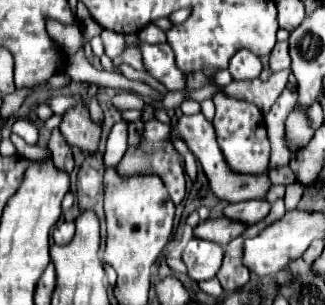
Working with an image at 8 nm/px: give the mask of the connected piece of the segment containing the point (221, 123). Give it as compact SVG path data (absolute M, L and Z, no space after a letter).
M218 90L214 96L216 106L216 118L214 118L214 130L218 138L218 146L226 158L226 164L236 174L264 174L268 168L270 158L270 142L266 136L266 124L264 116L252 102L242 102L238 98L230 98L222 90Z

